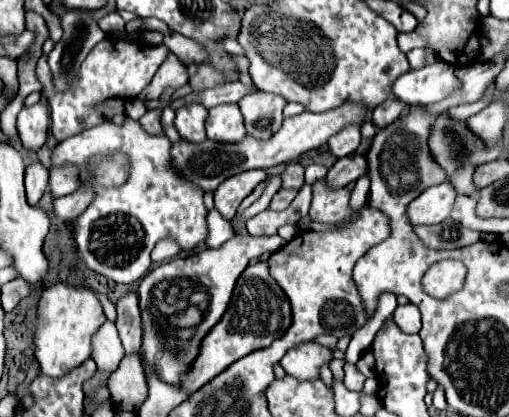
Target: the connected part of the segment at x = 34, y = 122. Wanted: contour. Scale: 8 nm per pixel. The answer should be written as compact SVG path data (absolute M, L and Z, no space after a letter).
M44 101L24 107L18 113L18 133L22 145L30 151L38 151L46 141L48 125L50 125L50 111Z

